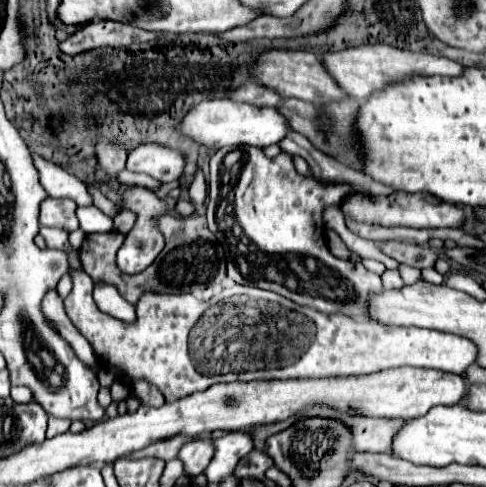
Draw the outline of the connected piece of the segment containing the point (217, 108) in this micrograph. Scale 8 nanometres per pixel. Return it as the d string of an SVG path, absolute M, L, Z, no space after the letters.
M203 100L203 104L195 106L195 110L187 114L187 120L183 120L179 128L183 128L183 134L191 136L199 144L215 150L223 146L247 146L247 144L267 148L271 144L279 144L287 136L289 122L273 106L253 106L233 100Z

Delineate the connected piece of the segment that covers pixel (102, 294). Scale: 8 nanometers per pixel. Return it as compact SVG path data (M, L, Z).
M95 284L93 300L95 300L95 304L97 304L103 312L115 316L117 320L135 322L135 306L131 306L125 298L121 298L119 292L115 290L115 286Z

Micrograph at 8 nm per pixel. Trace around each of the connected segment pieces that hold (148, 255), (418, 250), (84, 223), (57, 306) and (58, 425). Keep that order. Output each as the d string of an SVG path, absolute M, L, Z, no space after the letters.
M135 186L135 188L125 190L125 192L121 194L121 202L117 202L117 210L119 210L119 212L133 212L133 214L137 216L135 226L131 228L129 236L125 238L123 246L121 246L119 252L117 252L117 268L119 268L123 274L137 274L137 272L145 270L145 268L155 260L155 256L163 250L165 238L163 238L163 234L161 234L161 230L159 230L157 220L159 220L159 216L169 214L171 206L169 206L165 200L157 198L153 192Z
M383 242L381 250L395 258L399 264L407 264L413 268L435 268L435 262L439 258L439 252L431 246L419 246L419 244L409 244L409 242Z
M95 206L77 208L77 218L80 228L87 234L109 232L113 228L113 220Z
M49 292L47 300L43 300L43 312L51 322L59 322L59 312L65 312L61 298L57 296L57 292Z
M49 418L49 428L47 428L47 438L53 438L53 436L57 436L57 434L63 434L63 432L67 432L69 430L69 426L71 426L71 420L59 420L59 418Z

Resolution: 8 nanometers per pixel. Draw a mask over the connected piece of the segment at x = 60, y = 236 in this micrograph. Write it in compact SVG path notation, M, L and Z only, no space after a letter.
M41 228L39 234L45 238L45 242L47 242L49 248L63 248L63 250L69 248L67 232L63 232L63 230L57 230L57 228Z

